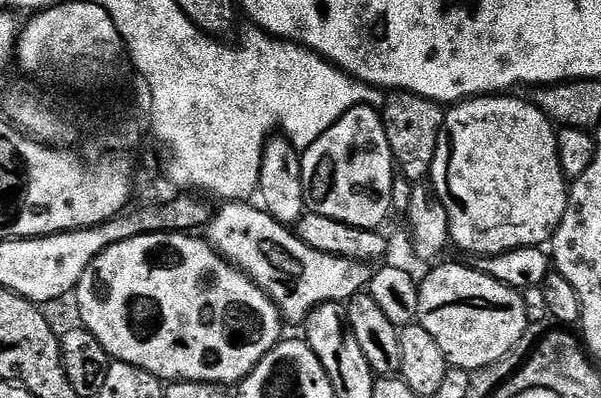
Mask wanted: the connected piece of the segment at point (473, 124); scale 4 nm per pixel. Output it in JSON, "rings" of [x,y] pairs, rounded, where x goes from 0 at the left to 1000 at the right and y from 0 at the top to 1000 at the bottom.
{"rings":[[[805,239],[802,244],[779,244],[775,254],[752,261],[737,289],[737,327],[730,332],[727,359],[727,389],[720,399],[714,462],[724,477],[734,510],[739,513],[740,533],[745,540],[745,580],[749,585],[749,613],[772,626],[777,636],[790,636],[797,646],[814,646],[825,636],[854,631],[855,626],[882,626],[902,618],[915,608],[923,588],[923,573],[933,560],[933,550],[943,528],[943,497],[947,492],[947,457],[933,430],[933,399],[927,389],[927,332],[918,296],[905,284],[895,264],[882,251],[869,254],[857,239]]]}

